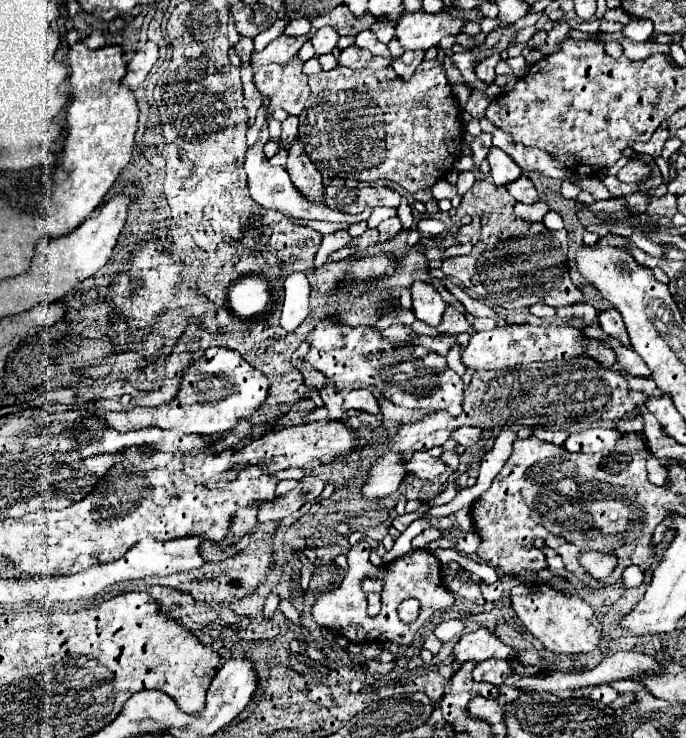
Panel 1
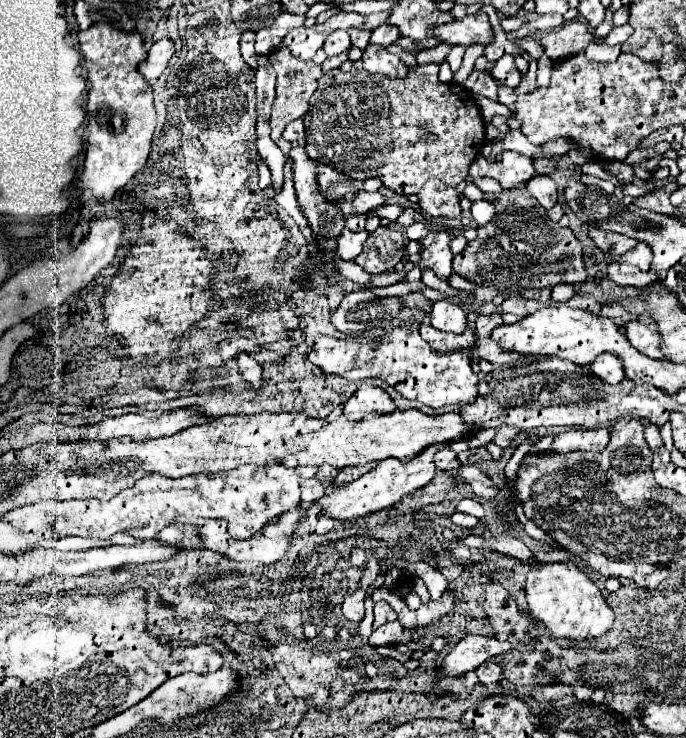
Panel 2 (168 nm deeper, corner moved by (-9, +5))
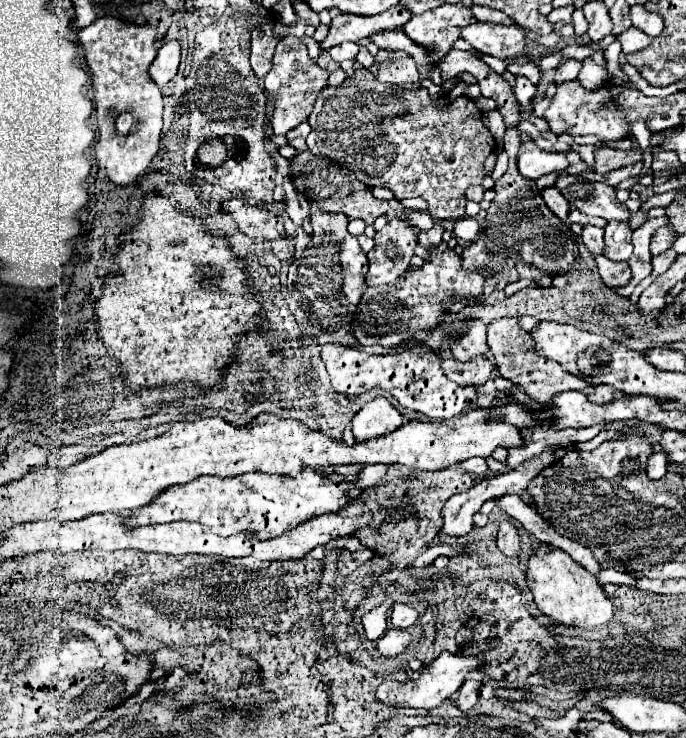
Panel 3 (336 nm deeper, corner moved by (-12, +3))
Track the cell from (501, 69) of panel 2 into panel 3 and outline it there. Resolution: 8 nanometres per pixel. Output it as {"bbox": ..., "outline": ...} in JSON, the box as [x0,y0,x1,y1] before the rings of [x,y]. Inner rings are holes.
{"bbox":[514,77,536,111],"outline":[[[516,77],[516,87],[514,87],[516,99],[522,105],[522,111],[532,111],[532,99],[536,95],[536,87],[526,79],[526,77]]]}

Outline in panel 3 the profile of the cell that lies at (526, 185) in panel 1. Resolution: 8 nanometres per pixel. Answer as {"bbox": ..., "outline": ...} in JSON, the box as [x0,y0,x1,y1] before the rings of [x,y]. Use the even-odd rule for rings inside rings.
{"bbox":[542,187,570,221],"outline":[[[556,187],[544,189],[544,191],[542,191],[542,199],[546,201],[548,209],[550,209],[556,217],[560,217],[562,221],[566,221],[568,211],[570,211],[570,205],[568,205],[568,201],[562,197],[562,193],[560,193]]]}

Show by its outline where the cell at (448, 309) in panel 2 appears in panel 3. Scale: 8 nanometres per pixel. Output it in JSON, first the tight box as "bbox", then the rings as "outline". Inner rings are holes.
{"bbox":[450,319,490,363],"outline":[[[482,319],[468,321],[464,335],[450,341],[450,349],[454,353],[454,359],[466,363],[466,361],[472,361],[478,355],[480,357],[490,355],[490,349],[488,349],[488,343],[486,343],[486,329],[488,329],[488,323],[482,321]]]}

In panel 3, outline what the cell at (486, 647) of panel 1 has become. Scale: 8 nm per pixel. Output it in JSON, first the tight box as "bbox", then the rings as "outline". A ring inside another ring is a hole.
{"bbox":[376,653,478,709],"outline":[[[442,653],[438,659],[434,659],[426,671],[414,681],[384,681],[378,689],[376,689],[376,701],[390,705],[390,707],[416,707],[416,709],[434,709],[438,707],[442,701],[450,699],[460,685],[464,683],[466,675],[478,669],[478,659],[476,657],[464,657],[460,653],[452,655],[452,653]]]}

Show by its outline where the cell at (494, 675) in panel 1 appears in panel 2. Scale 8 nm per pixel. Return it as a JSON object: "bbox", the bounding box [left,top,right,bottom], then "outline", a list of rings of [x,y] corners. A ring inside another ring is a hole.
{"bbox":[475,659,503,685],"outline":[[[487,659],[475,673],[477,673],[477,677],[483,685],[491,685],[491,683],[497,683],[501,679],[503,667],[501,667],[501,663],[497,663],[493,659]]]}

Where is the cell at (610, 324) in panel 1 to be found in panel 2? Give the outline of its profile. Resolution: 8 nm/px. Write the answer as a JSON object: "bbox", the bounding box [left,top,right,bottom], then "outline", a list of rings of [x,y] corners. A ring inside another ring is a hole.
{"bbox":[623,321,663,359],"outline":[[[627,321],[623,325],[623,333],[627,335],[629,343],[641,351],[643,355],[651,359],[663,359],[663,353],[659,349],[659,333],[653,323],[641,323],[641,321]]]}

